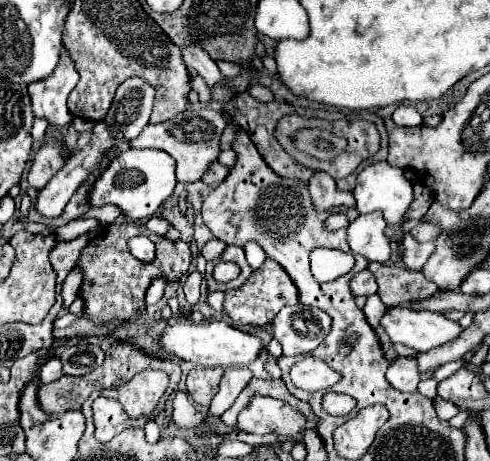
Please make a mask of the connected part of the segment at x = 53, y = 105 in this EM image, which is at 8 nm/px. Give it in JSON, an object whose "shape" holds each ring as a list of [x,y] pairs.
{"shape":[[[62,50],[62,58],[50,78],[46,82],[32,82],[28,86],[28,94],[32,100],[34,118],[44,118],[50,126],[64,128],[72,122],[72,114],[66,106],[68,94],[76,88],[78,74],[70,62],[66,50]]]}

